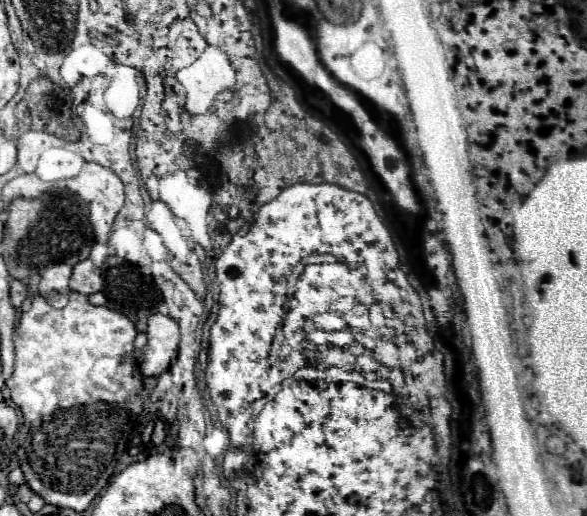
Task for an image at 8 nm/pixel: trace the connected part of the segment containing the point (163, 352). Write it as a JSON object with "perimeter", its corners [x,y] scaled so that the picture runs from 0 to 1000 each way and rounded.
{"perimeter":[[[257,610],[250,634],[250,669],[244,672],[244,692],[237,719],[247,731],[271,731],[291,711],[291,700],[302,688],[305,669],[305,634],[284,610]]]}

